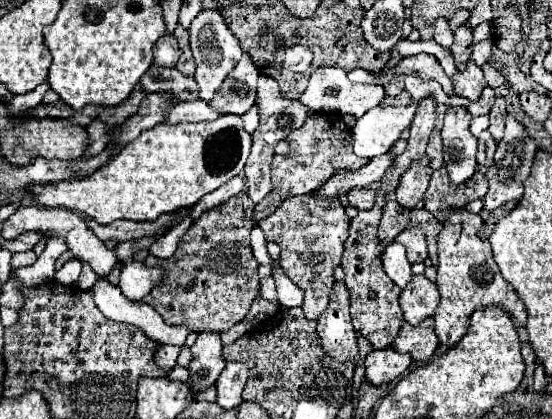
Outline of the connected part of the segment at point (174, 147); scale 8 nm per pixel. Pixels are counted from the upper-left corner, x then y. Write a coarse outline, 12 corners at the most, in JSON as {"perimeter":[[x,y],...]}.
{"perimeter":[[239,115],[159,123],[93,175],[29,185],[109,225],[193,207],[239,175]]}

